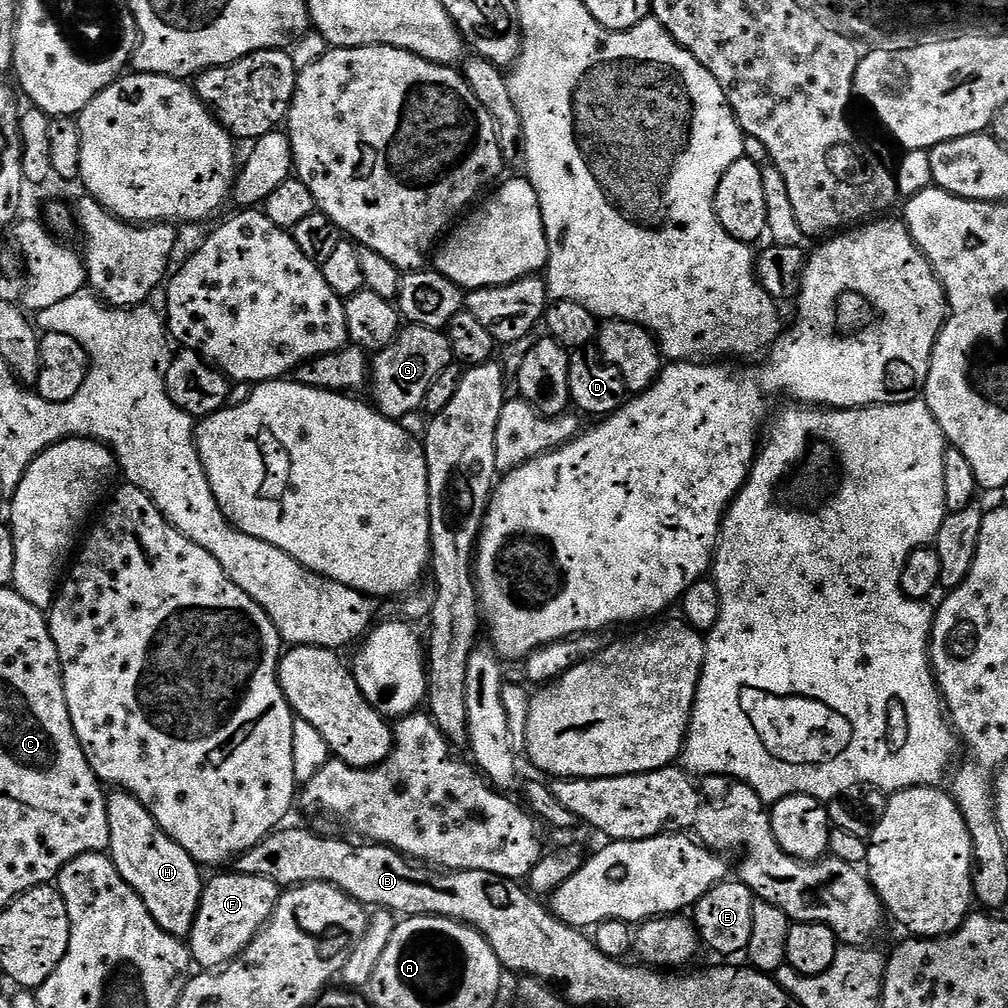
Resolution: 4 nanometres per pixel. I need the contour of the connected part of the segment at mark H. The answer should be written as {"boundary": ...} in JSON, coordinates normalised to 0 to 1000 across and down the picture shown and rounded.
{"boundary":[[[112,785],[106,795],[109,848],[117,867],[121,867],[123,874],[138,887],[145,903],[149,903],[153,915],[157,915],[161,923],[176,931],[187,930],[204,876],[203,870],[198,870],[199,858],[159,822],[145,800],[141,800],[129,786]]]}

